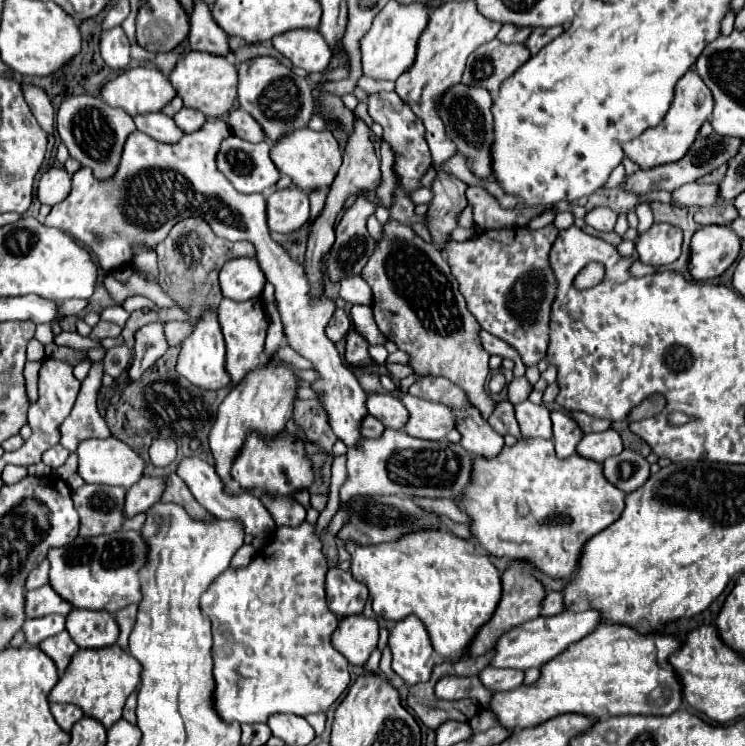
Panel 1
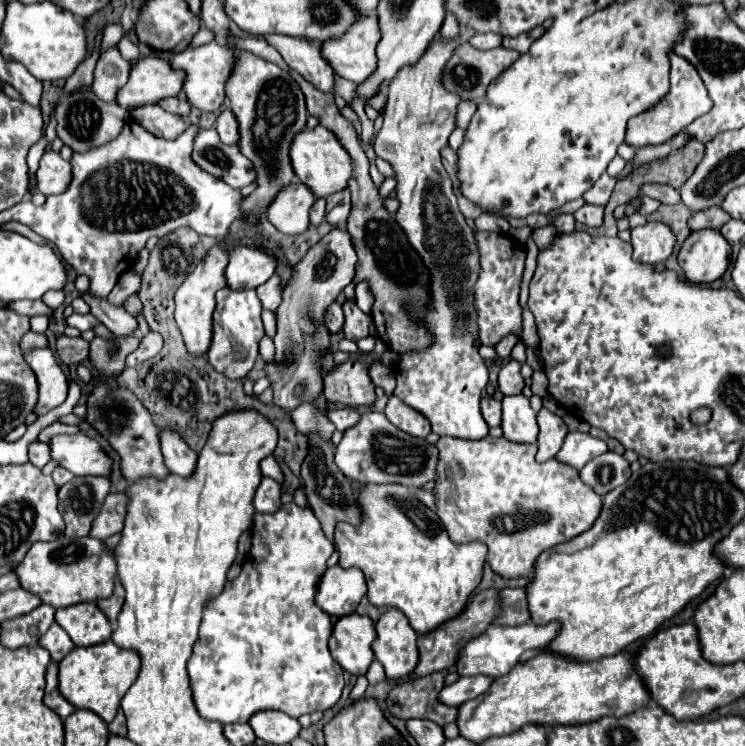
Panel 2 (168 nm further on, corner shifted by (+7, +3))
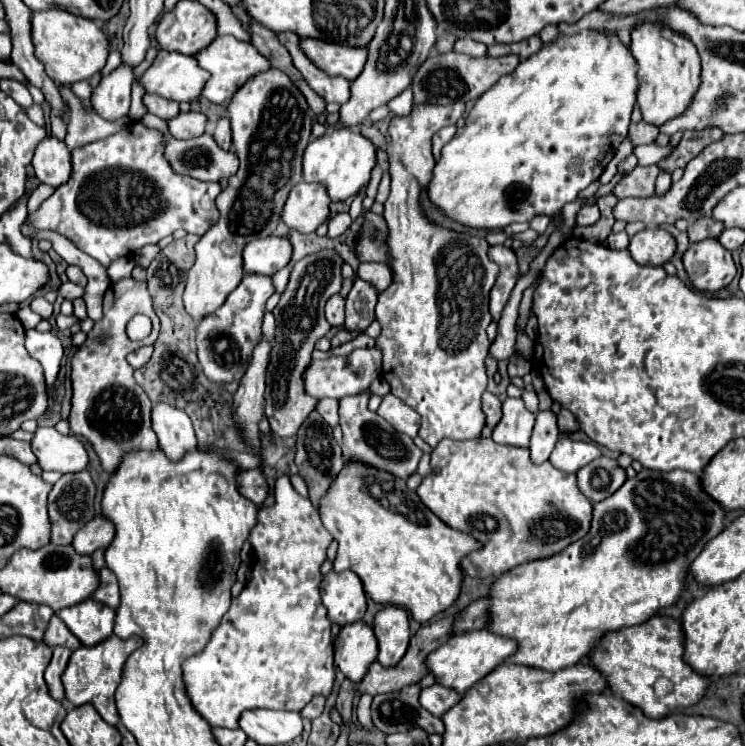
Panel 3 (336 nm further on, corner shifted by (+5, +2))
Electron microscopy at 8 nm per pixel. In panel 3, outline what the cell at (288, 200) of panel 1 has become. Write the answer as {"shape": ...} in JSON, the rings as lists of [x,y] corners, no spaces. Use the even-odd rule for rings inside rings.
{"shape":[[[298,183],[284,205],[282,221],[300,231],[314,233],[330,217],[330,197],[322,185]]]}

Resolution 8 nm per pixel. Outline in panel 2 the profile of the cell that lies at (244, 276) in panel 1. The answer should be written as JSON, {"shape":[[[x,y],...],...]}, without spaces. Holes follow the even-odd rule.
{"shape":[[[238,246],[230,252],[226,266],[226,282],[232,290],[258,288],[276,270],[276,260],[266,252],[250,246]]]}

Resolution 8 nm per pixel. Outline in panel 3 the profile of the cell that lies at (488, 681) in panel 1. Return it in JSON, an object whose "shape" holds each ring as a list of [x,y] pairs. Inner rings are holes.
{"shape":[[[432,685],[432,687],[426,687],[422,689],[420,693],[420,705],[436,715],[436,717],[442,717],[454,703],[460,701],[460,693],[456,693],[454,689],[446,689],[442,685]]]}

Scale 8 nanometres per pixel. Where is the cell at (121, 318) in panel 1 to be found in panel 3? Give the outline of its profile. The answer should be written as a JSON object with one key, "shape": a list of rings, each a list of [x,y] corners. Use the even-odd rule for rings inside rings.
{"shape":[[[138,121],[126,125],[116,135],[74,149],[70,179],[28,217],[28,223],[36,229],[50,229],[68,237],[104,267],[120,255],[132,255],[148,243],[158,243],[176,229],[204,235],[218,221],[214,197],[222,187],[174,173],[162,157],[162,149],[162,135]],[[96,183],[104,183],[102,193],[108,193],[110,207],[100,203],[102,197],[98,197],[96,205]]]}

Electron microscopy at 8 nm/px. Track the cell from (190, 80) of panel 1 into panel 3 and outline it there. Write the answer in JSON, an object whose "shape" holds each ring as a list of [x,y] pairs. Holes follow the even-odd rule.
{"shape":[[[218,35],[210,43],[210,47],[206,47],[204,51],[200,51],[196,55],[196,59],[212,75],[206,81],[204,91],[202,91],[202,95],[208,101],[212,101],[212,103],[222,103],[222,101],[230,99],[250,77],[254,77],[254,75],[270,69],[270,61],[266,61],[266,57],[262,57],[262,53],[258,53],[258,49],[254,49],[252,43],[240,41],[240,39],[232,37],[232,35]]]}

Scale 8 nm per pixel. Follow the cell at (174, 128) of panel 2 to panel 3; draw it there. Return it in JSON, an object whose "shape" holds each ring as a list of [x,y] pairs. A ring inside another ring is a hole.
{"shape":[[[188,111],[188,113],[180,113],[172,121],[168,121],[168,127],[170,127],[172,137],[194,139],[206,131],[206,121],[208,121],[208,117],[204,113]]]}

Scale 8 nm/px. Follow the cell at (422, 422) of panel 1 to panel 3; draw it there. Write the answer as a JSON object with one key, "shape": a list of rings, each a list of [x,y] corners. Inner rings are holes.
{"shape":[[[388,393],[380,407],[378,407],[378,415],[382,419],[386,419],[396,431],[406,433],[408,437],[416,437],[418,429],[420,429],[420,417],[412,407],[406,407],[406,403],[402,403],[398,397],[394,397],[392,393]]]}

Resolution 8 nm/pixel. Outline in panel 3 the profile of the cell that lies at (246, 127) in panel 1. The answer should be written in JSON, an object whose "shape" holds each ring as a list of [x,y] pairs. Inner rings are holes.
{"shape":[[[222,117],[222,119],[216,123],[216,129],[214,129],[212,137],[214,137],[214,141],[216,141],[222,149],[230,151],[230,147],[232,147],[232,131],[230,131],[230,121],[228,121],[226,117]]]}

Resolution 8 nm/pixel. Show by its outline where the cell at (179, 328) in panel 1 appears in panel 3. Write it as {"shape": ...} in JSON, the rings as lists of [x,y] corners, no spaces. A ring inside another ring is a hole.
{"shape":[[[140,347],[140,349],[136,349],[134,353],[130,353],[130,355],[126,357],[126,361],[128,361],[134,369],[140,369],[140,367],[150,359],[150,355],[152,355],[152,347]]]}

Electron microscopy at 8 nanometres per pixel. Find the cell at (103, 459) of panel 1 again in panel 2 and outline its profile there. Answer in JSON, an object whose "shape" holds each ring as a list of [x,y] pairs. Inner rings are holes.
{"shape":[[[82,432],[72,436],[54,436],[50,442],[50,448],[52,448],[52,460],[58,460],[60,466],[64,466],[76,476],[110,476],[112,474],[114,460],[102,450],[102,446],[96,440],[88,438]]]}

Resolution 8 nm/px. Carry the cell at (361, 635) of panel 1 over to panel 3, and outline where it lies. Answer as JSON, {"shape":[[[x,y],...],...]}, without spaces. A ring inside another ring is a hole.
{"shape":[[[356,621],[344,625],[334,641],[334,665],[354,683],[358,683],[370,663],[378,657],[376,637],[370,625]]]}

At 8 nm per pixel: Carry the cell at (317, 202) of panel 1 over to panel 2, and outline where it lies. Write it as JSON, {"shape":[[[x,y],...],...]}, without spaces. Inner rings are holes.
{"shape":[[[318,198],[316,204],[312,206],[312,212],[310,212],[310,222],[314,226],[318,226],[322,220],[324,220],[324,206],[326,206],[326,198]]]}

